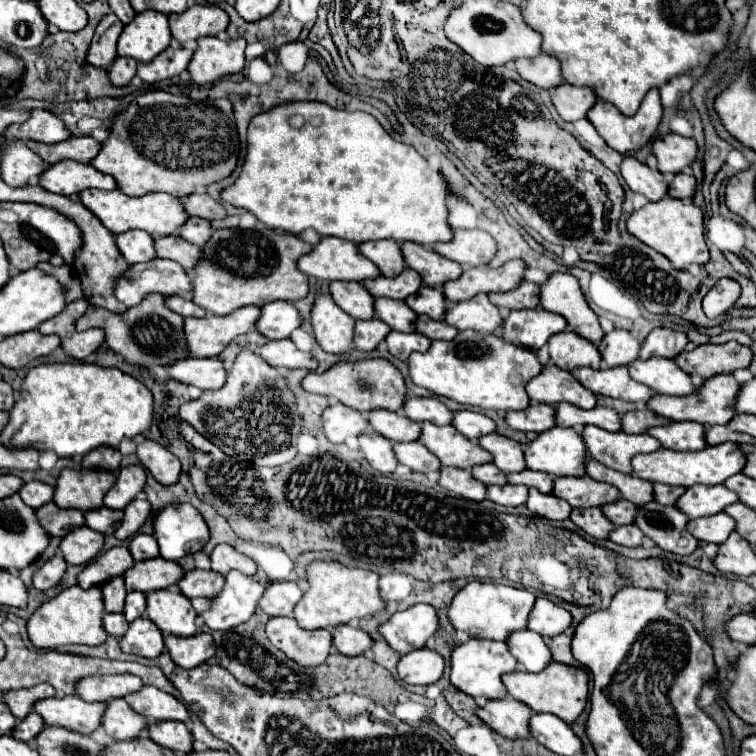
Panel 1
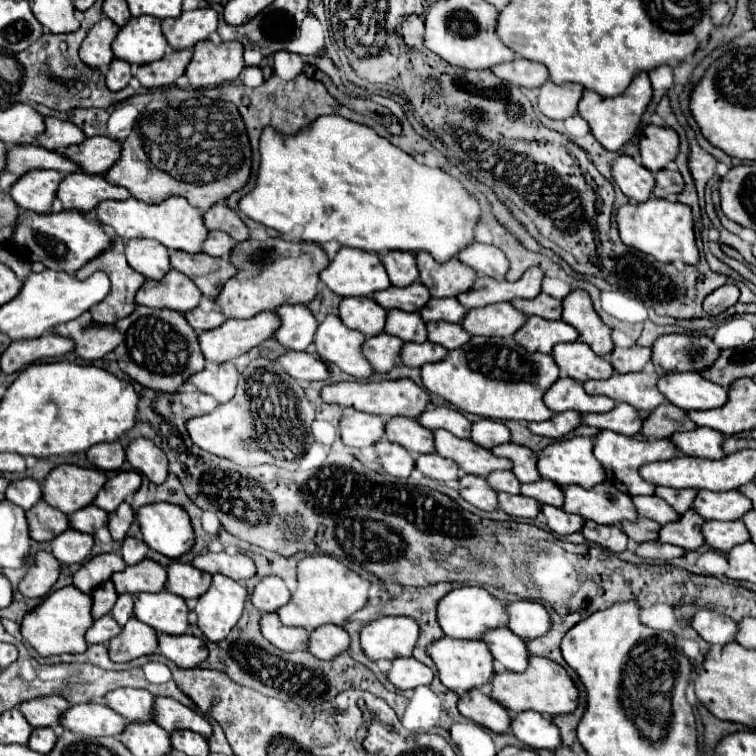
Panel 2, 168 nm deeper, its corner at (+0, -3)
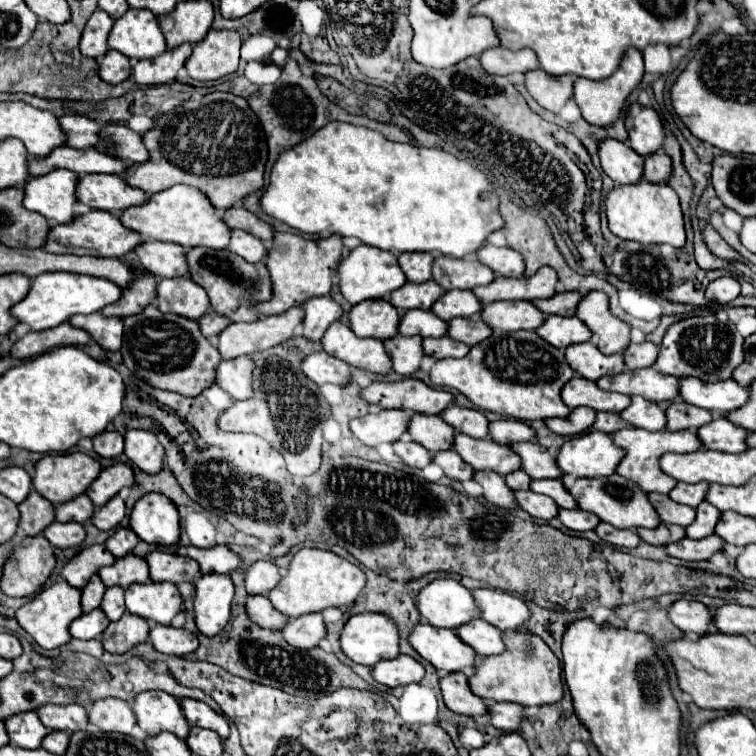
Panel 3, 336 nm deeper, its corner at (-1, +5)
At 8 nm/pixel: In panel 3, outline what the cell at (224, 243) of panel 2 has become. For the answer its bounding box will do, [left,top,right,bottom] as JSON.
[228,230,268,262]

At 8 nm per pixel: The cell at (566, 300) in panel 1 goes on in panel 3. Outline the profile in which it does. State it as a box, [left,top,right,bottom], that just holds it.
[576,292,630,354]

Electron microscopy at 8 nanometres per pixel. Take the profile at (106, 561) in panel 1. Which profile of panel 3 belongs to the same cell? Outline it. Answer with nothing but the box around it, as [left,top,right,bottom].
[60,544,114,588]

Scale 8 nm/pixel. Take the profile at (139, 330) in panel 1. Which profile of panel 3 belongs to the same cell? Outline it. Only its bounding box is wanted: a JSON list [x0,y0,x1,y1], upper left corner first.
[120,304,222,398]

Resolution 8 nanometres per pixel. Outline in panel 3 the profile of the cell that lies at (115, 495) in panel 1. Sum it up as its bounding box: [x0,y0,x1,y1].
[86,462,134,506]

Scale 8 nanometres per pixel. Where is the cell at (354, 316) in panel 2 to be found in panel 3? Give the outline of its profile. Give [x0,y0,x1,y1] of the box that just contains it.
[350,300,400,340]

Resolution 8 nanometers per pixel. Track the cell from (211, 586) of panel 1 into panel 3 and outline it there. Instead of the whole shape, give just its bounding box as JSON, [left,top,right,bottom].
[144,550,198,582]

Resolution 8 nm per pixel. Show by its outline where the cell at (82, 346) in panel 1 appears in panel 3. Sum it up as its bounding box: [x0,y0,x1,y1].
[70,314,122,352]

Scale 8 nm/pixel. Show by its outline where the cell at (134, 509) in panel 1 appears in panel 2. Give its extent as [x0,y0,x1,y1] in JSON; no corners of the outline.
[109,502,135,542]

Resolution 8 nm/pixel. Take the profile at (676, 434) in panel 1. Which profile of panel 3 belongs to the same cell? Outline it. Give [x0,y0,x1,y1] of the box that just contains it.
[698,418,750,454]

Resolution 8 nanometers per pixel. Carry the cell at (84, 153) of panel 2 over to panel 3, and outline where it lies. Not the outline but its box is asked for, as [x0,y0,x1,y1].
[102,124,148,164]

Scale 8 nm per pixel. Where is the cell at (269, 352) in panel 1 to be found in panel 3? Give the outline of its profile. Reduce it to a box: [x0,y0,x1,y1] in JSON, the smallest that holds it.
[302,352,352,386]

